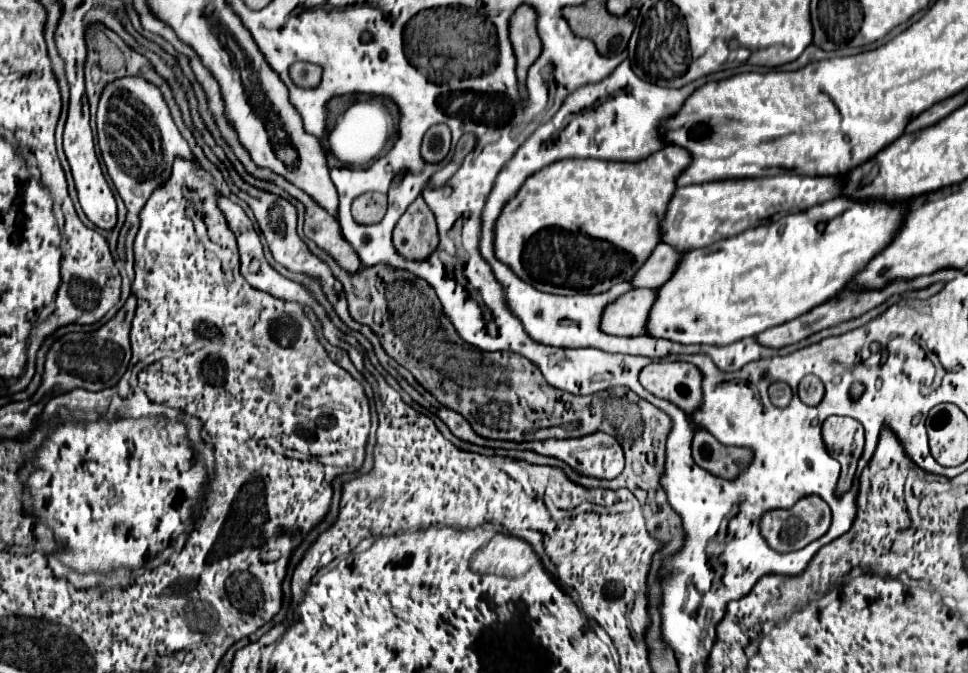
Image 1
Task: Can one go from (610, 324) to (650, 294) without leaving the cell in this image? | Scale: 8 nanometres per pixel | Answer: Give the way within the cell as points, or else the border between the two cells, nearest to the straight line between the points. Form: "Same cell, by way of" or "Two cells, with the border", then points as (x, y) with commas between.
Same cell, by way of (629, 305)

